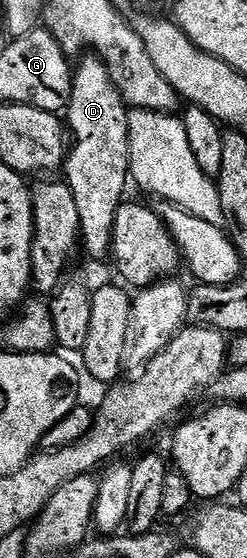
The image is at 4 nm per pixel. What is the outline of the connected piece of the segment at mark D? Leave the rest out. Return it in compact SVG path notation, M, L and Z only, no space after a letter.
M85 54L72 72L72 92L66 108L70 146L66 151L62 175L70 193L74 193L78 208L82 251L92 259L107 260L111 256L114 217L121 203L125 202L124 190L130 187L129 110L128 104L110 81L106 65L95 55Z

